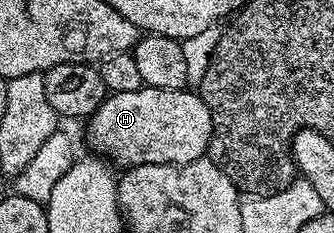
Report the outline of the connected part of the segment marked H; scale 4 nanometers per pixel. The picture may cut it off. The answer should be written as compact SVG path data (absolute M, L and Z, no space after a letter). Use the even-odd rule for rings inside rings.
M142 85L135 93L109 93L88 116L85 139L94 156L121 169L139 165L180 165L202 158L213 136L211 113L193 89L172 91Z

